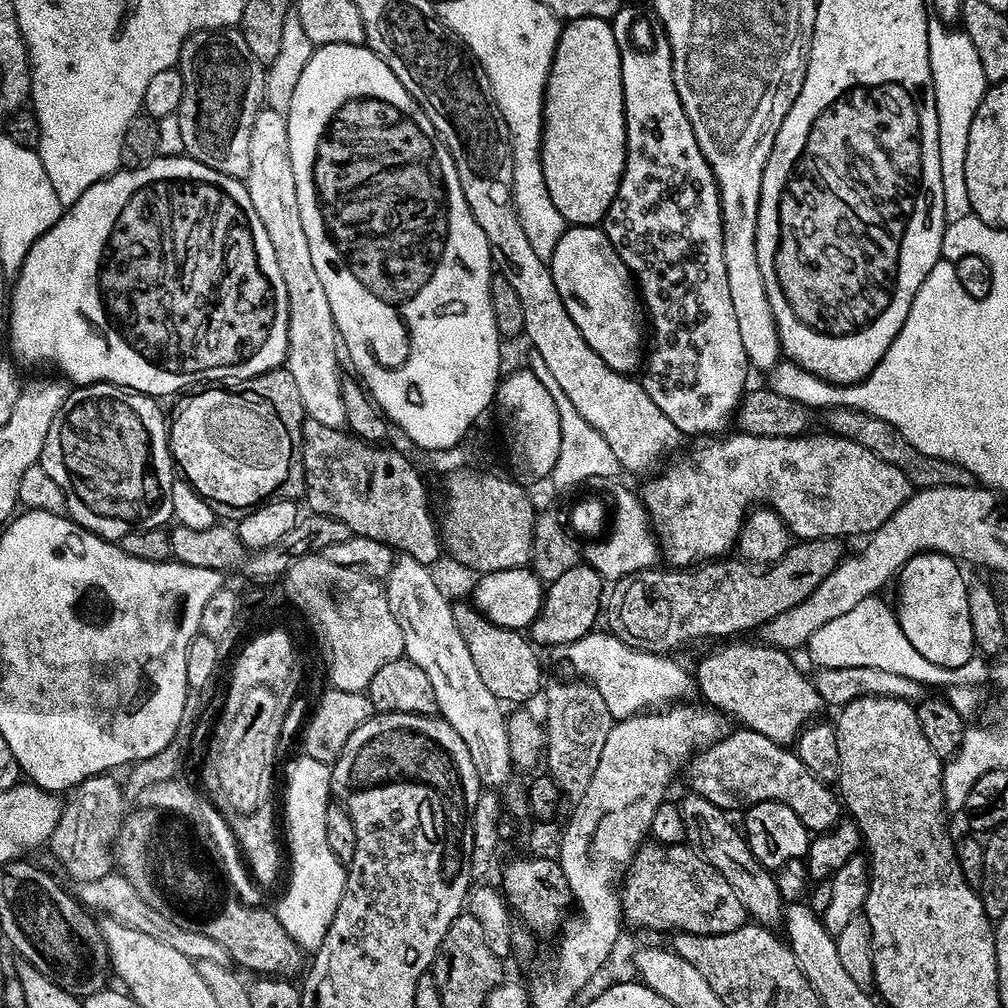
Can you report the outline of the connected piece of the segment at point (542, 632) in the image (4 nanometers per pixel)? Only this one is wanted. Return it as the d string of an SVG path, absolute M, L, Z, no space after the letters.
M581 564L569 570L558 581L549 585L543 609L530 629L532 642L540 648L542 646L565 648L591 635L599 625L597 624L599 616L600 619L602 616L605 592L606 582L592 567Z

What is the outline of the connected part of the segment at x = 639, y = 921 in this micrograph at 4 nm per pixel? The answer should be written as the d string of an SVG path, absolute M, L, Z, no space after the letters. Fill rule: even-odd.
M645 843L623 877L620 906L627 927L629 924L632 928L645 928L648 932L721 936L734 934L734 930L744 927L750 920L746 906L742 906L742 898L738 898L734 886L730 886L730 882L726 882L726 878L722 878L722 874L718 874L718 870L714 870L714 866L710 866L710 862L695 847L684 844Z

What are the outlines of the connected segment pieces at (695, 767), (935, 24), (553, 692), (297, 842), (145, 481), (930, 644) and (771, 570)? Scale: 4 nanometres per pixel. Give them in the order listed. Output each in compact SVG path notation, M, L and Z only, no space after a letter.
M747 730L736 731L740 732L729 731L715 744L707 745L692 757L686 768L686 776L688 772L688 780L692 783L691 791L695 795L706 798L714 806L723 808L729 814L740 811L743 813L762 802L778 802L782 806L790 806L790 810L794 810L794 814L798 814L798 818L802 818L802 826L806 826L809 833L812 834L828 832L841 823L841 797L829 785L818 782L818 778L814 778L814 774L810 774L810 770L806 770L806 766L791 747L775 744L770 738L766 738L766 734Z
M932 18L928 22L928 33L942 154L942 190L946 198L946 218L951 222L972 215L970 190L966 186L966 150L970 146L970 126L974 126L974 114L978 114L978 106L982 106L990 85L982 71L978 50L974 50L974 42L970 42L965 32L950 30L943 20Z
M576 682L580 684L552 684L549 683L546 688L546 696L548 692L548 724L546 720L546 764L548 760L547 770L550 773L551 778L556 781L557 786L560 788L561 793L565 797L568 796L572 799L572 802L579 802L581 798L586 794L586 790L590 790L590 781L594 778L594 774L598 771L598 762L602 762L602 750L606 750L606 741L610 739L610 734L614 727L614 721L610 714L610 706L606 706L606 698L602 698L602 694L598 694L598 690L592 687L587 682Z
M297 756L288 768L288 801L282 804L283 819L288 819L288 848L292 851L292 885L275 913L286 926L286 934L305 953L315 954L326 942L338 906L347 893L349 869L335 856L327 837L327 814L334 796L332 768L309 756Z
M90 384L87 386L80 386L75 389L69 395L68 399L65 400L64 405L61 407L59 414L54 418L53 425L50 426L49 438L46 440L46 446L44 453L42 453L39 463L44 466L46 473L50 474L58 486L62 488L62 493L66 496L66 502L69 503L68 516L75 520L76 523L81 524L88 532L93 532L96 536L102 537L103 540L110 540L113 542L118 542L122 538L126 538L126 534L134 534L135 532L141 532L142 530L154 530L155 528L167 529L169 525L173 523L174 520L174 486L178 479L178 469L176 466L176 461L172 459L172 442L170 439L170 420L169 417L164 417L164 412L159 408L157 401L150 396L143 396L141 392L129 392L126 388L119 388L116 384Z
M939 552L916 556L898 576L900 584L900 625L910 638L910 646L934 666L963 670L977 655L974 626L970 626L969 581L960 573L961 565Z
M836 538L797 543L789 548L782 562L765 567L763 570L740 558L735 558L736 560L721 558L703 566L693 567L691 570L660 572L659 567L654 567L647 572L630 574L611 585L610 595L606 600L607 631L622 642L626 642L626 646L638 648L641 652L657 654L671 653L671 648L680 648L683 644L694 643L695 640L718 640L722 636L736 638L739 637L736 636L739 632L757 633L772 619L806 602L822 586L822 582L825 582L834 570L838 570L846 559L846 552L840 544L843 543Z

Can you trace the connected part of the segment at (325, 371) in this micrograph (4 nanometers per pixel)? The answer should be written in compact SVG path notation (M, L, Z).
M271 108L260 112L255 120L253 137L250 138L250 162L250 174L246 181L250 200L274 245L274 254L277 255L290 300L290 346L286 369L294 374L298 382L307 419L317 420L331 428L344 428L348 423L348 414L344 401L346 389L340 381L342 344L330 300L318 279L318 270L314 267L310 244L302 226L294 164L290 156L288 122L283 113Z

